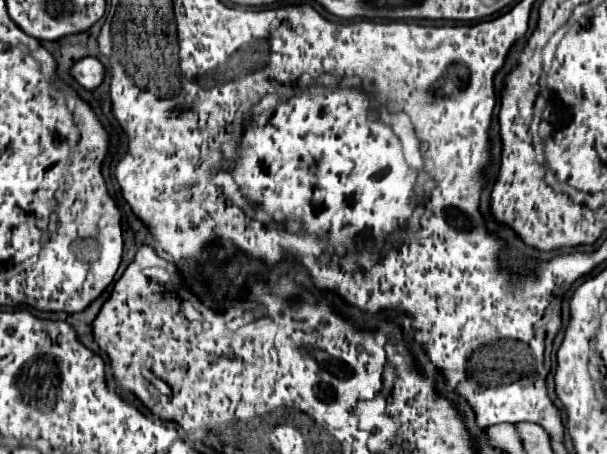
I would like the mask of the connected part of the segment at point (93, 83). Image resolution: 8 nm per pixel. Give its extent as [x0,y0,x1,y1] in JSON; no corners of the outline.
[72,57,104,89]

